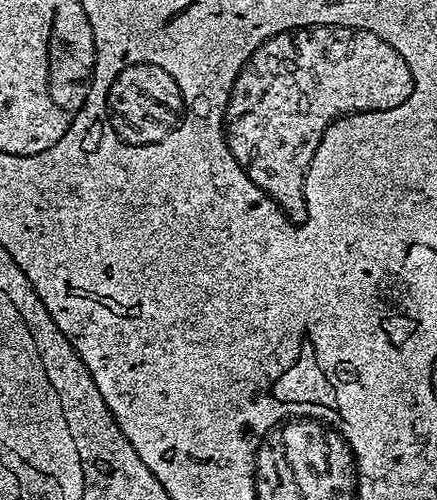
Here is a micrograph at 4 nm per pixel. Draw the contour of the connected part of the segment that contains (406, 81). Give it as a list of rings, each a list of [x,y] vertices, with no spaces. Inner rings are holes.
[[[320,24],[308,28],[295,28],[292,32],[281,32],[272,38],[268,38],[260,47],[251,54],[248,62],[240,70],[236,82],[232,86],[230,101],[226,107],[226,119],[224,131],[226,141],[234,144],[234,152],[238,152],[238,160],[250,168],[250,176],[262,184],[262,188],[270,188],[294,216],[302,216],[302,192],[298,192],[298,184],[302,184],[302,168],[306,168],[306,160],[310,160],[310,152],[314,152],[314,144],[318,144],[326,137],[330,125],[336,123],[341,116],[352,116],[355,112],[386,112],[389,108],[398,108],[412,94],[414,89],[414,75],[408,70],[408,62],[400,58],[400,54],[384,38],[372,34],[363,28],[343,28],[333,24]]]

